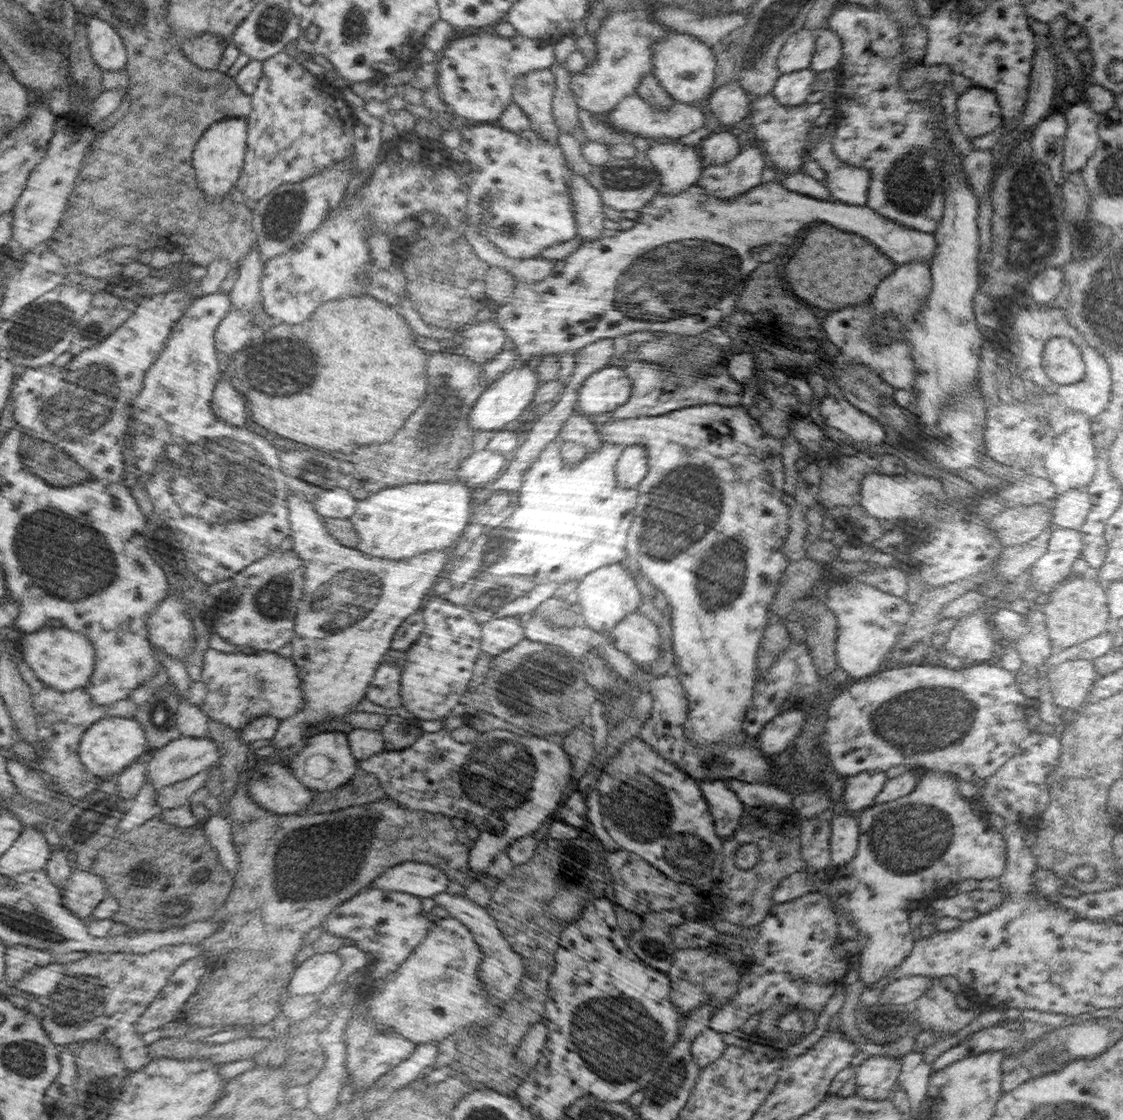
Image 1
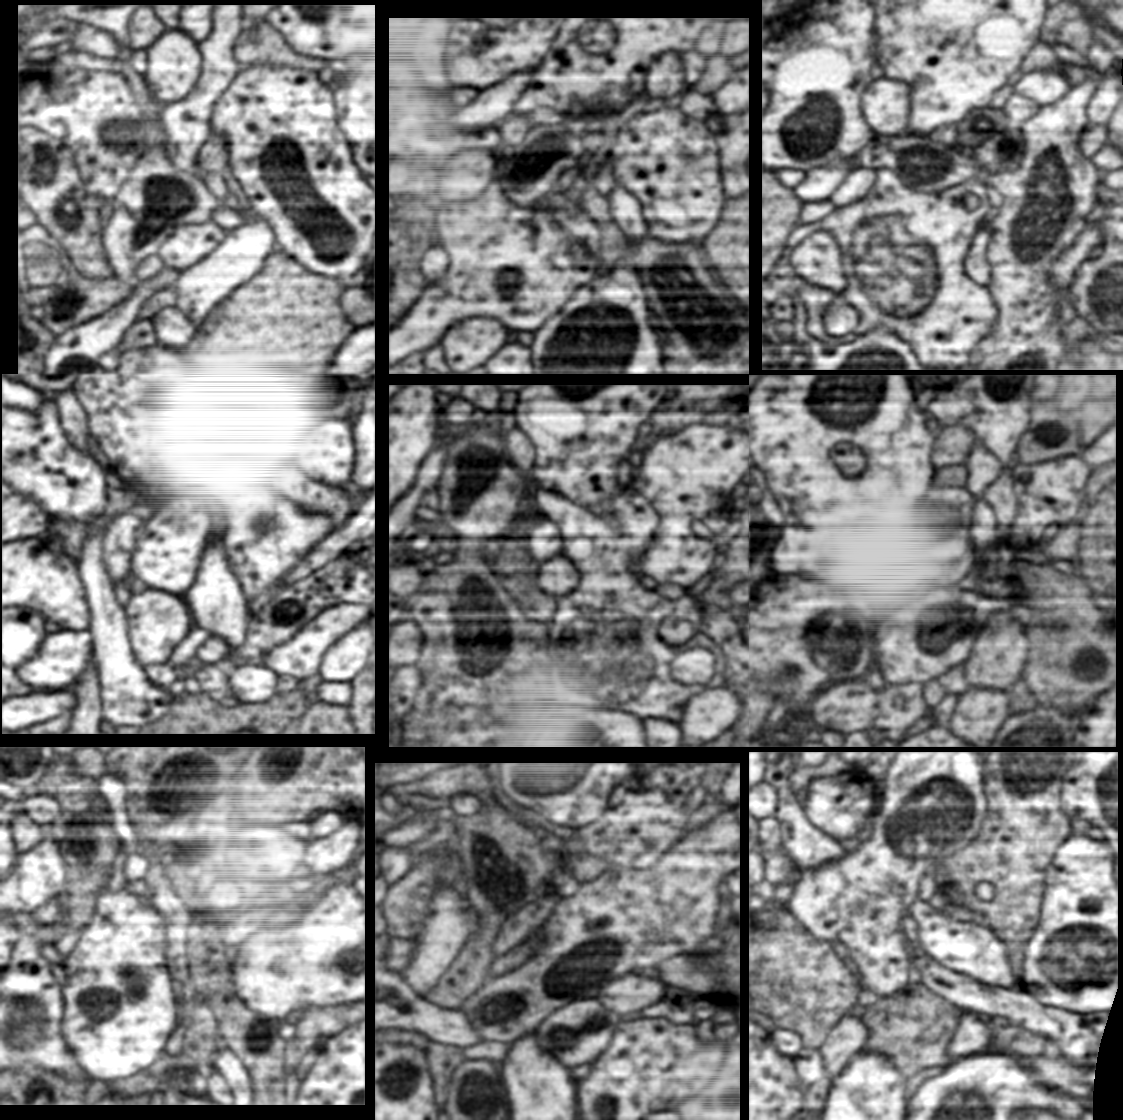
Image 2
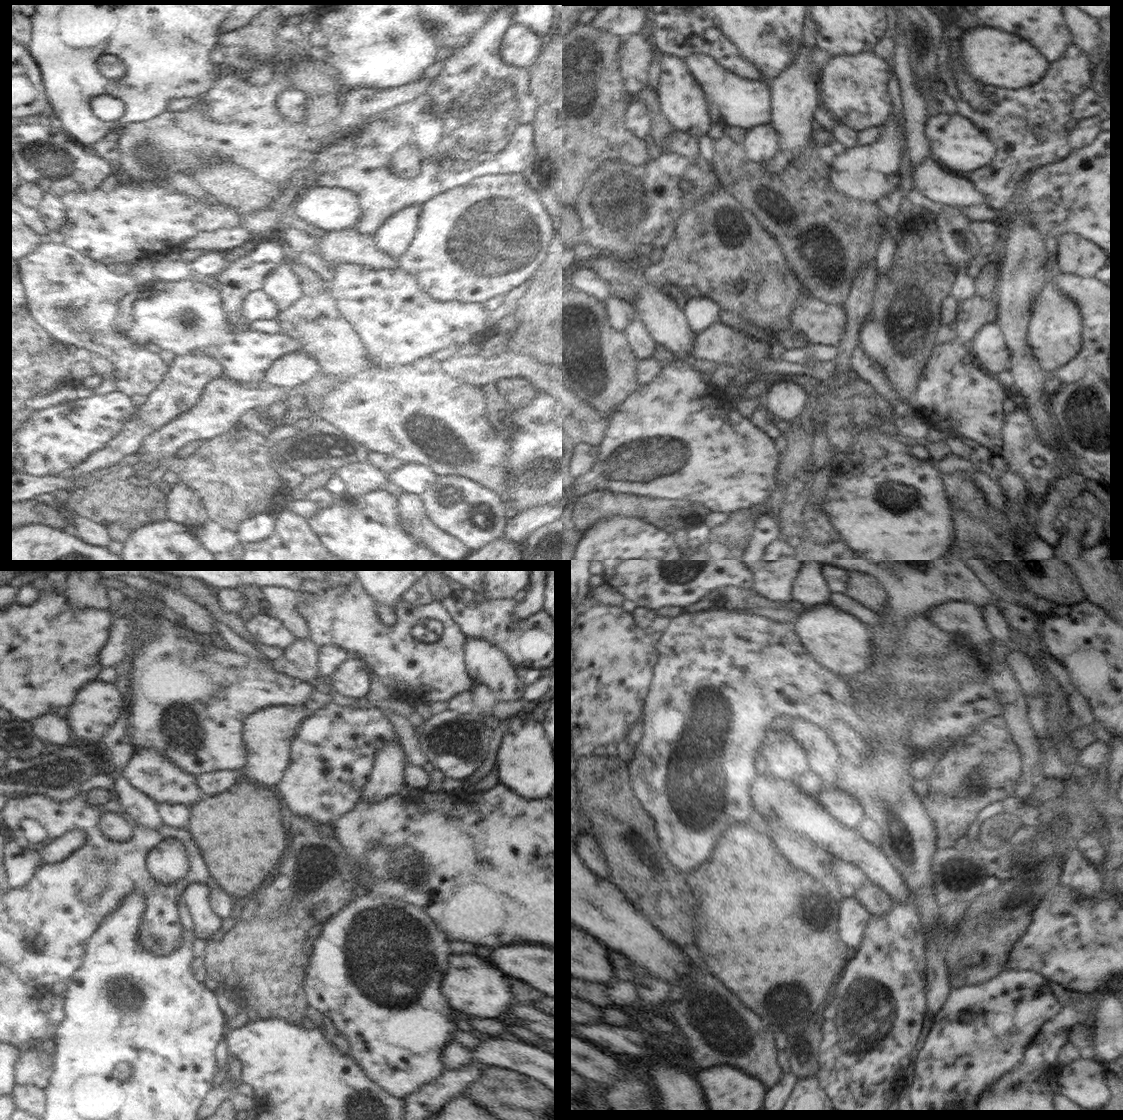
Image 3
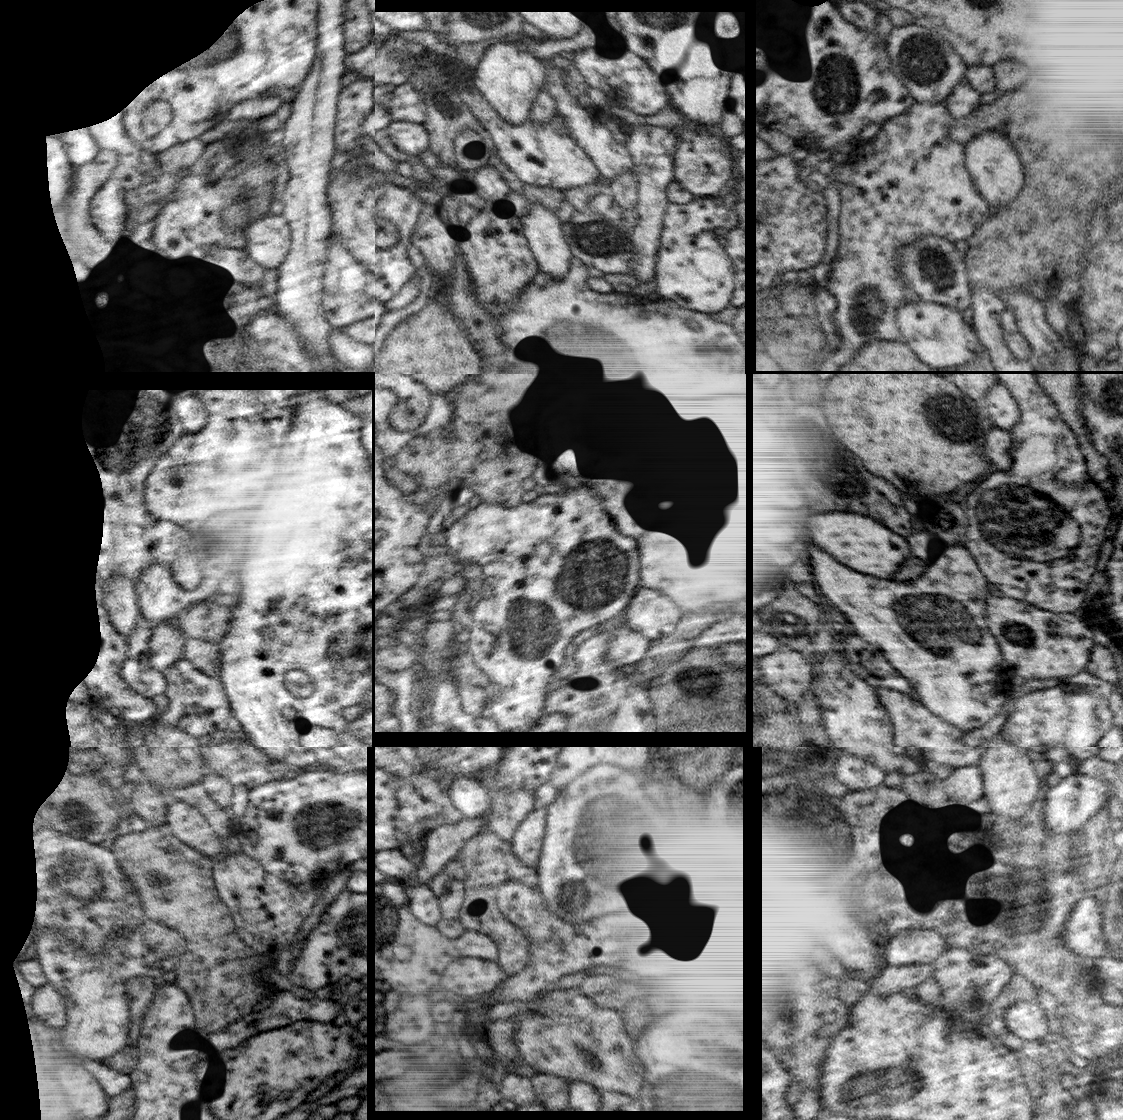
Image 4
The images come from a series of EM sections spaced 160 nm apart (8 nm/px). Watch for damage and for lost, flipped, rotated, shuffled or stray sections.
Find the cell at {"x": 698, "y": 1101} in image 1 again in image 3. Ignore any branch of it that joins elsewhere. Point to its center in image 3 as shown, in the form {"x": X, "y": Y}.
{"x": 414, "y": 518}

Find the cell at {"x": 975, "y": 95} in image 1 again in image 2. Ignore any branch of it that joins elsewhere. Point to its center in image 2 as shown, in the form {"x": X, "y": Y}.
{"x": 884, "y": 102}

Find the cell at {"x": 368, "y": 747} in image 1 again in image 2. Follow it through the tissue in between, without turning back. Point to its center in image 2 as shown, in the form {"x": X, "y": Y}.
{"x": 254, "y": 684}

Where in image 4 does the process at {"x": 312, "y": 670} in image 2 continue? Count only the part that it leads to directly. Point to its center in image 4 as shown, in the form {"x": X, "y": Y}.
{"x": 921, "y": 735}

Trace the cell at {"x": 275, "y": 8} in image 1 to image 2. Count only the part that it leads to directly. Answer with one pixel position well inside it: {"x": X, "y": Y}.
{"x": 186, "y": 122}

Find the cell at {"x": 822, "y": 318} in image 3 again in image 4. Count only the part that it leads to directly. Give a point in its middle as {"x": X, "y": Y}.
{"x": 1083, "y": 931}

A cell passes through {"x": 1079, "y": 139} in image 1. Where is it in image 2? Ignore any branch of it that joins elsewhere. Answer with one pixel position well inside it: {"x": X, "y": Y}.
{"x": 1042, "y": 86}

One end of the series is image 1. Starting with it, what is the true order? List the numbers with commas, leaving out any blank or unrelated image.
1, 4, 3, 2

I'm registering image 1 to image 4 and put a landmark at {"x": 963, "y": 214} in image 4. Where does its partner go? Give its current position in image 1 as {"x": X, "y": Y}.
{"x": 254, "y": 177}

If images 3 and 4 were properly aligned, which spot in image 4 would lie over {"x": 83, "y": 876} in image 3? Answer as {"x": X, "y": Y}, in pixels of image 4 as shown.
{"x": 263, "y": 425}

